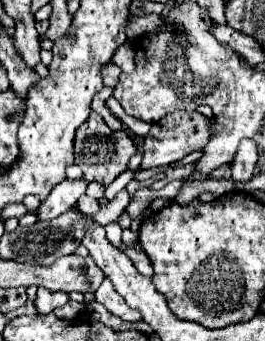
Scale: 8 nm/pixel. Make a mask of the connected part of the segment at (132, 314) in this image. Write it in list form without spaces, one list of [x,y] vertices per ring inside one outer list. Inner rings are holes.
[[[104,285],[98,287],[96,291],[96,301],[100,301],[112,315],[120,317],[122,321],[128,321],[128,323],[136,323],[136,321],[142,321],[142,315],[134,309],[130,309],[126,305],[126,301],[122,301],[122,297],[118,297],[118,293],[104,293]]]

